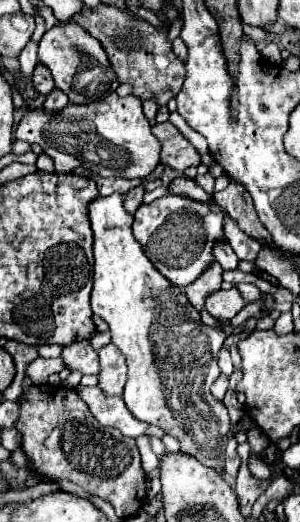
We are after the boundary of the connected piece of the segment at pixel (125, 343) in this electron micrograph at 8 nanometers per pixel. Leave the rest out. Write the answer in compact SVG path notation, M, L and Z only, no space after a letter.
M112 194L108 198L96 198L92 204L90 204L90 222L92 222L92 230L94 230L94 288L92 288L92 312L96 316L100 316L108 326L110 326L110 332L112 332L112 342L120 348L120 352L126 356L126 364L128 364L128 380L126 380L126 386L124 386L124 402L128 406L128 410L132 412L134 418L142 420L142 422L148 422L148 424L154 424L158 428L164 430L164 434L168 436L174 436L178 442L180 442L180 452L182 454L188 454L192 458L196 458L198 462L202 462L204 466L210 466L214 470L220 470L222 468L222 450L228 442L228 434L236 434L240 428L240 424L230 424L230 416L228 416L228 410L222 402L218 402L212 394L210 394L210 386L212 382L218 378L220 374L220 368L218 368L218 350L222 348L222 342L228 338L224 332L220 330L214 330L210 326L204 326L202 320L200 320L200 314L194 310L194 306L188 302L186 296L182 296L182 290L176 286L172 286L152 264L150 260L146 258L144 250L140 248L140 244L136 242L136 238L132 236L132 216L128 216L128 212L124 210L124 196L122 194Z

